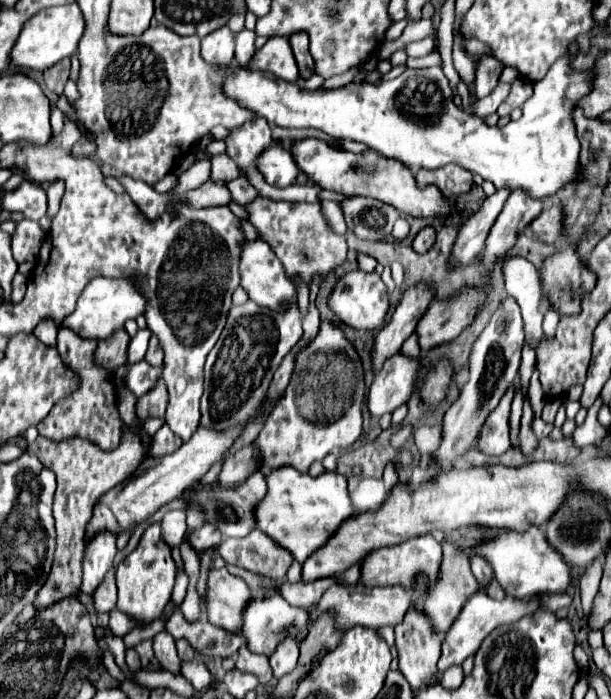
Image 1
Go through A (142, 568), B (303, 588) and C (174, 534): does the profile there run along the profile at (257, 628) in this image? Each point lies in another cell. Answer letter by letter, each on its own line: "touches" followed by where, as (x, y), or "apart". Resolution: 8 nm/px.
A: apart
B: touches (290, 603)
C: apart

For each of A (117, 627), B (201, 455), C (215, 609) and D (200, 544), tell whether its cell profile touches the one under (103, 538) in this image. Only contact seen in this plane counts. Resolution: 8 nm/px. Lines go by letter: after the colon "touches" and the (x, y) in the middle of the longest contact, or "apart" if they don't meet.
A: apart
B: touches (102, 530)
C: apart
D: apart

